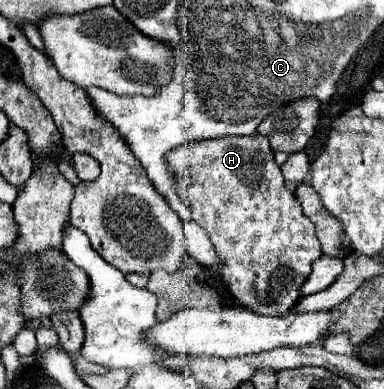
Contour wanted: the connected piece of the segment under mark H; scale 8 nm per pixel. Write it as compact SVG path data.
M252 135L252 137L224 137L224 139L208 139L208 141L198 141L198 143L188 143L172 153L168 153L168 165L170 171L174 171L180 177L180 195L184 201L188 201L192 213L194 213L194 221L206 229L206 233L210 235L214 249L218 253L218 257L222 259L224 267L220 271L222 281L226 283L230 295L244 307L248 307L250 311L262 313L262 315L284 315L288 313L288 309L298 301L300 297L300 287L304 283L304 279L308 279L310 275L310 267L312 263L322 255L320 249L320 241L316 239L316 229L314 223L304 215L304 211L300 211L300 203L296 203L296 195L292 191L286 189L284 185L284 177L280 167L274 161L274 151L268 143L268 139L264 139L264 135Z

